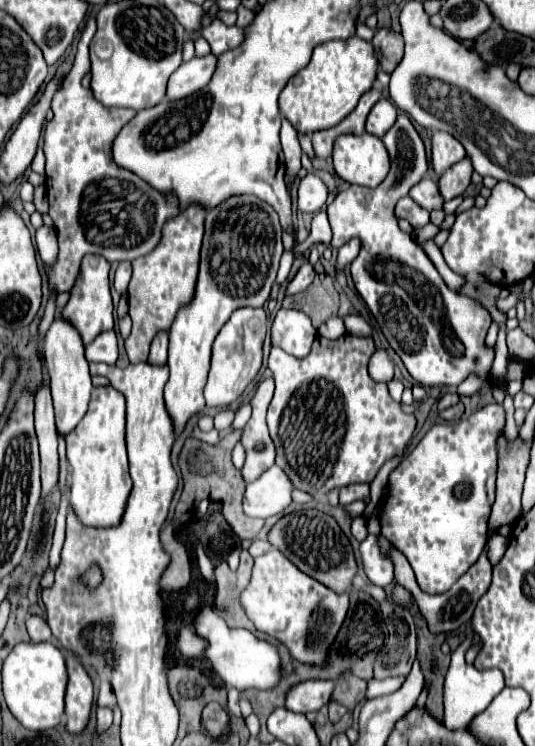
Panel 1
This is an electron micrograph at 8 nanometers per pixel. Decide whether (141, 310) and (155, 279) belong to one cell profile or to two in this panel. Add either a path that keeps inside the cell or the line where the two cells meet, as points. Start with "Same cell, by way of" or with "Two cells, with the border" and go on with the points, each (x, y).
Same cell, by way of (143, 293)

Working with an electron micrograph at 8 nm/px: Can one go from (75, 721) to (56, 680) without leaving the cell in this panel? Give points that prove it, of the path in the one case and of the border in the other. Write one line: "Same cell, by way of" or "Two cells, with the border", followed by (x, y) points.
Two cells, with the border (63, 723), (64, 699), (66, 685), (68, 682), (65, 653)

